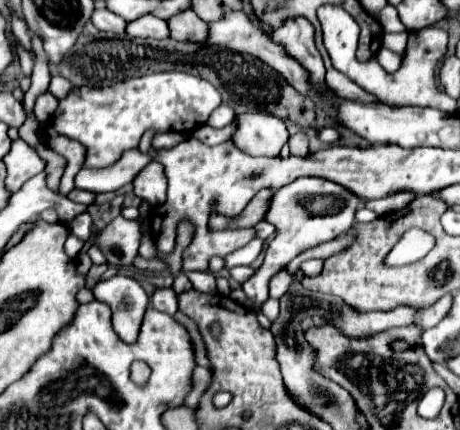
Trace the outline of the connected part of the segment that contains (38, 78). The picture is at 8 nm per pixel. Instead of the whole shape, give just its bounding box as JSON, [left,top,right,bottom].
[24,31,50,113]

